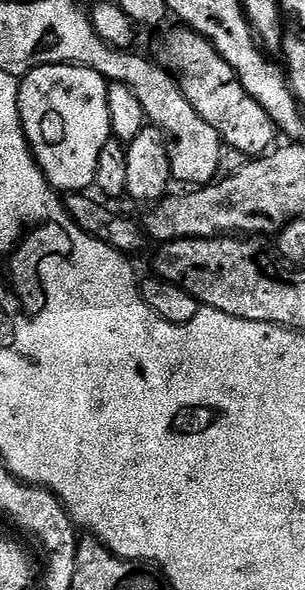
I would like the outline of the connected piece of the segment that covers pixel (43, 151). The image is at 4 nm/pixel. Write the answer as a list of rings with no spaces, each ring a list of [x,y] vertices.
[[[40,64],[20,77],[19,114],[33,157],[58,193],[84,192],[95,185],[99,154],[111,138],[107,108],[110,81],[78,64]]]

